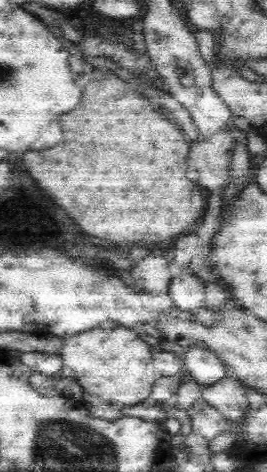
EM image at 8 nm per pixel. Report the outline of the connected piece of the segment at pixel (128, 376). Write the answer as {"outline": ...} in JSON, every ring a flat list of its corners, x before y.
{"outline":[[111,321,60,340,59,348,65,372,79,380,83,392,122,407,149,398,156,381,155,352,138,331]]}

